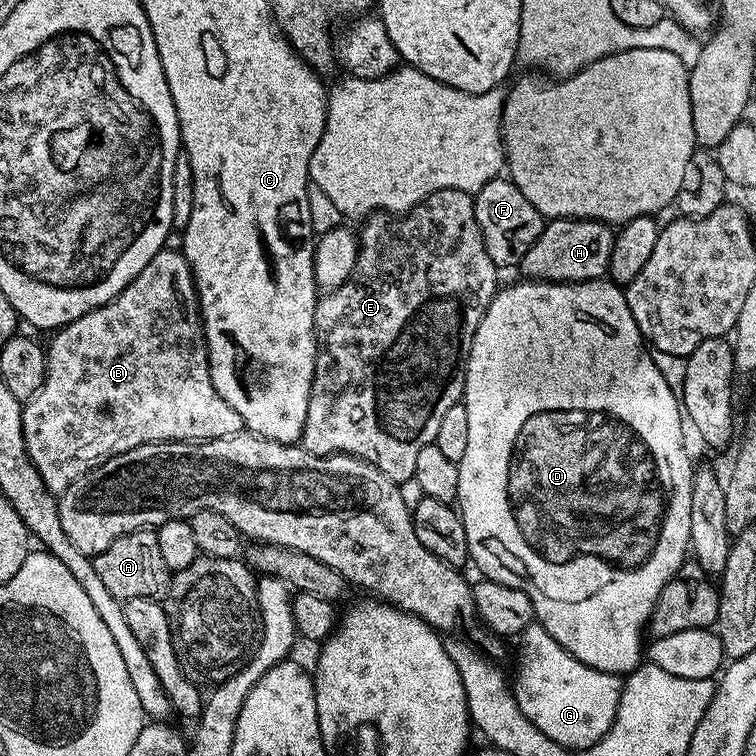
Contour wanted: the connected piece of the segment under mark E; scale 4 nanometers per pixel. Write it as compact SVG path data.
M438 190L434 194L430 194L418 206L414 206L408 212L403 214L393 214L390 212L373 212L371 216L363 221L364 224L358 228L358 247L356 250L356 265L350 274L350 278L346 278L346 282L342 282L342 286L338 286L332 292L325 292L317 299L316 309L314 310L314 322L316 323L316 369L314 370L314 378L310 386L310 402L306 406L306 426L302 430L298 444L299 447L305 448L310 454L318 454L319 456L334 456L343 454L346 456L356 456L360 460L365 460L374 465L378 470L382 470L382 474L386 474L386 478L390 478L396 484L401 485L412 479L414 474L414 465L418 459L418 450L422 450L422 446L433 443L438 434L438 426L442 423L442 418L446 415L446 410L450 410L450 406L461 403L464 394L464 375L468 369L468 355L470 354L470 346L474 342L474 334L478 330L478 326L482 322L482 318L486 314L486 310L490 306L490 302L496 297L498 291L498 283L496 284L496 275L498 269L494 262L490 262L490 254L486 254L486 246L482 242L482 230L478 226L478 218L474 218L474 196L471 192L463 192L462 190Z

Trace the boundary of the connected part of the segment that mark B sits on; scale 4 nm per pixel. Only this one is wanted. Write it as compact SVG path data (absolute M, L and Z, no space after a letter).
M161 248L146 262L146 270L109 304L90 310L53 336L46 348L48 375L40 389L23 401L20 414L30 462L54 493L65 492L70 482L104 460L143 444L217 440L245 431L238 410L214 390L196 283L183 252Z

